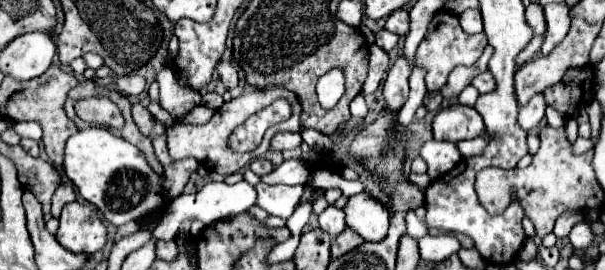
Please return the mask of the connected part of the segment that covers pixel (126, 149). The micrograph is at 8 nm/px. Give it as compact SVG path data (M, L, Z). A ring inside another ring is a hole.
M88 127L74 133L66 141L62 171L76 189L80 189L80 195L88 203L96 205L104 219L116 227L126 221L138 221L144 213L168 203L162 179L152 173L144 153L110 133L106 127Z

